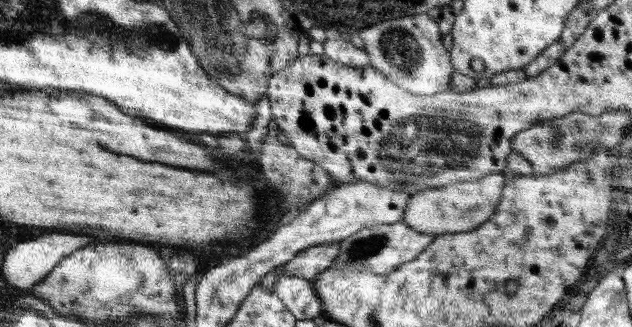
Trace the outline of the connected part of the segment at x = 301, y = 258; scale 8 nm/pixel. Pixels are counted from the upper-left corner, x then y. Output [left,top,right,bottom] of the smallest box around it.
[258,242,339,290]

